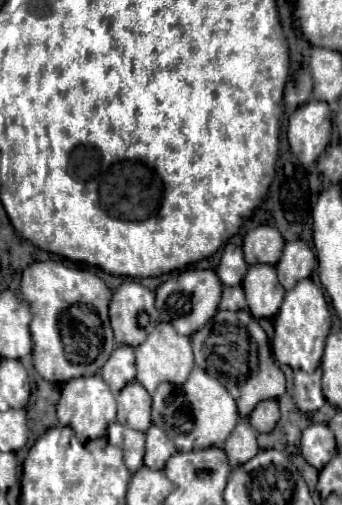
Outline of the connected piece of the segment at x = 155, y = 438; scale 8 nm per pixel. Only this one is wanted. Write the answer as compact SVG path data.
M150 426L146 432L144 464L152 470L162 470L172 454L176 454L176 446L172 444L172 440L168 440L168 436L158 426Z

